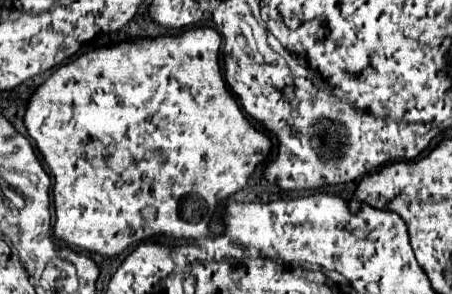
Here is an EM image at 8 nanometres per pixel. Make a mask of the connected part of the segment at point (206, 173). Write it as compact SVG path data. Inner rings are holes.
M209 27L189 29L177 37L157 37L157 39L143 39L143 41L129 41L115 45L115 59L109 59L109 49L95 49L79 59L71 61L69 65L59 67L29 99L27 111L25 111L25 125L27 133L37 141L37 149L41 151L49 171L53 173L53 205L55 205L55 225L53 235L57 239L63 239L71 247L81 247L99 255L119 255L127 245L133 245L137 241L155 237L155 235L169 235L173 239L201 239L209 231L209 219L215 213L217 197L219 201L227 199L235 191L239 191L243 185L247 185L247 179L255 171L255 167L265 161L265 157L271 151L271 141L263 131L257 131L239 109L235 97L227 89L227 83L219 69L219 45L221 37L217 31ZM93 91L97 91L97 99L93 99Z

